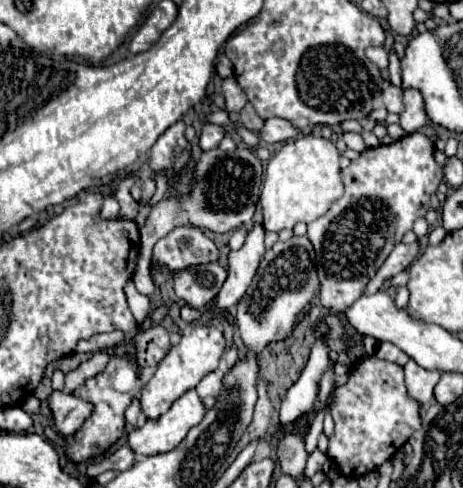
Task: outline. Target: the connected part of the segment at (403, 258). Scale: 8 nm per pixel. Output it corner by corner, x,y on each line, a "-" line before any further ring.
398,243
394,247
394,251
388,255
388,259
384,261
384,265
376,271
376,275
370,279
370,283
366,285
366,295
370,293
376,293
388,279
392,279
394,275
398,275
400,271
404,271
416,257
418,257
420,249
418,249
418,243
412,243
412,245
404,245
404,243

